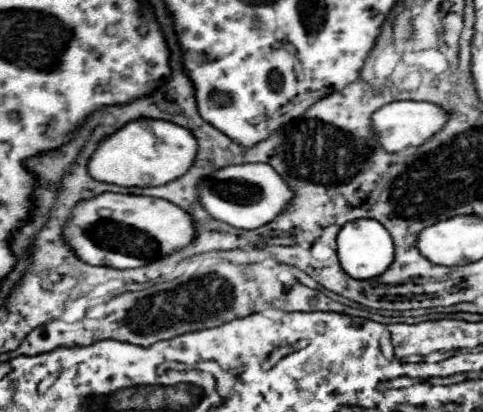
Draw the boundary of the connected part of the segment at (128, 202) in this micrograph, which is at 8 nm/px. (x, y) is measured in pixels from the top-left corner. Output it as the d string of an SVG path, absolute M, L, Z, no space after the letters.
M101 193L91 199L81 199L73 209L71 219L63 227L63 241L81 261L115 269L143 267L159 257L179 251L183 245L187 245L187 241L191 241L191 237L195 237L195 225L191 225L191 217L187 217L187 213L183 213L183 209L179 209L177 205L165 199L123 193Z

